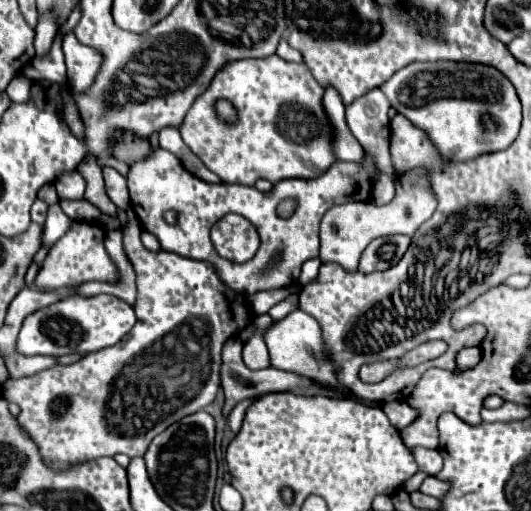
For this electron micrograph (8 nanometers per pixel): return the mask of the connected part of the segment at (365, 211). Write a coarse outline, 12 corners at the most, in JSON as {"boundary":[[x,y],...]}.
{"boundary":[[422,169],[394,175],[396,197],[350,201],[320,223],[320,261],[356,271],[372,239],[412,237],[436,199]]}

